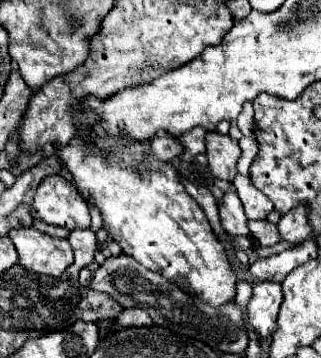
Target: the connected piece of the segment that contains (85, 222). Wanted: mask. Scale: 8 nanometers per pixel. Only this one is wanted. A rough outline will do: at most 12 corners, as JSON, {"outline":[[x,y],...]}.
{"outline":[[61,175],[45,177],[31,215],[69,231],[91,225],[87,201]]}

